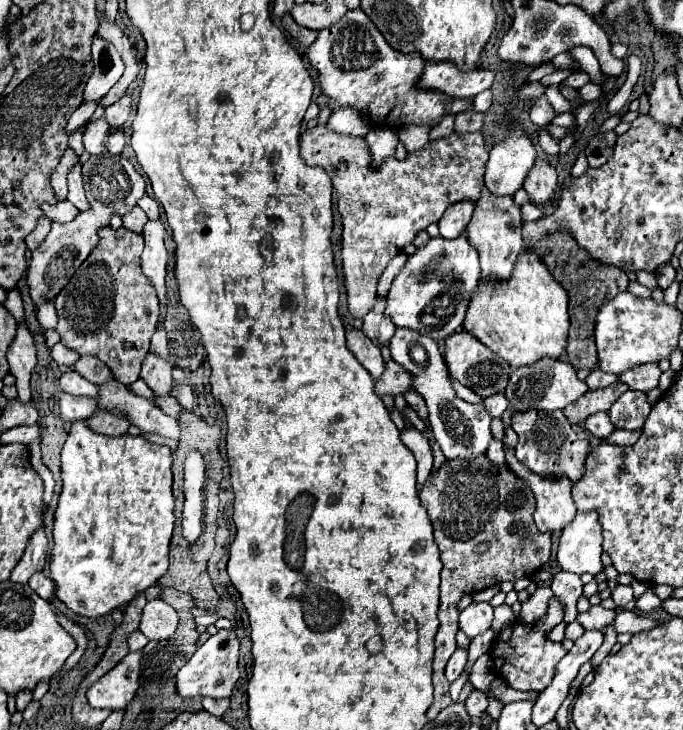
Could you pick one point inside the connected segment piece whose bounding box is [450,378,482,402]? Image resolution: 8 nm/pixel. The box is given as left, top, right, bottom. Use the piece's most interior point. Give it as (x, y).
(461, 391)

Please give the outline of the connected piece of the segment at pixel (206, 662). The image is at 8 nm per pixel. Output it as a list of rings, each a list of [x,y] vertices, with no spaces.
[[[218,630],[212,634],[194,654],[192,658],[178,670],[176,676],[176,690],[182,698],[196,698],[196,696],[208,696],[208,698],[228,698],[234,690],[234,684],[238,682],[238,652],[240,642],[234,630]]]

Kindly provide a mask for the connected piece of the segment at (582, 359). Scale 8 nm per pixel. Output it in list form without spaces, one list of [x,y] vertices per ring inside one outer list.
[[[554,232],[546,240],[546,254],[544,264],[548,266],[550,274],[564,286],[570,296],[570,336],[568,336],[568,362],[574,368],[592,370],[598,364],[596,358],[596,344],[594,344],[594,324],[598,308],[606,302],[606,298],[616,296],[618,292],[626,290],[628,276],[624,270],[608,264],[600,264],[594,260],[584,248],[580,248],[568,232]]]

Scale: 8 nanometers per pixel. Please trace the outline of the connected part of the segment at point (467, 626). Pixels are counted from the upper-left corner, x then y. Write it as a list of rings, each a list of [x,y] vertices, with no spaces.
[[[472,602],[466,610],[460,612],[460,630],[472,640],[474,636],[486,632],[492,626],[494,610],[490,602]]]

